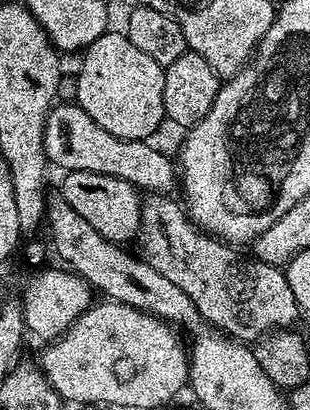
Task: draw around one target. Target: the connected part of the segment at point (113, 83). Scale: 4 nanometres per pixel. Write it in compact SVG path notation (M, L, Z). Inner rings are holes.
M107 32L99 36L92 45L87 46L82 54L82 67L77 77L80 79L78 87L77 105L81 106L104 132L112 132L112 136L117 138L136 138L139 140L149 139L149 134L154 134L158 130L158 125L166 118L164 108L164 76L165 69L152 56L145 52L140 52L132 40L126 38L125 33Z

